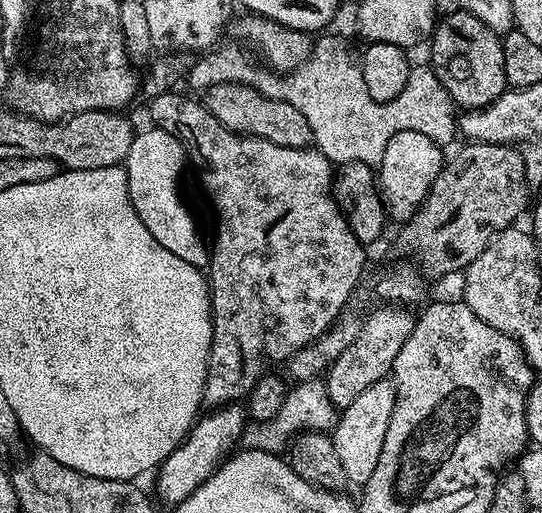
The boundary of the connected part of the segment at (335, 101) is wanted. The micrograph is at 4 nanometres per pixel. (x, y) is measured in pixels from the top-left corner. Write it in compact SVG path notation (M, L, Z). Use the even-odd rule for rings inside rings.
M324 37L321 41L317 40L312 46L311 57L307 57L297 69L287 75L281 75L267 67L252 69L253 58L239 44L231 44L225 49L216 47L197 56L192 68L186 74L186 81L200 91L207 90L210 85L221 83L253 85L256 90L271 97L273 101L285 101L290 103L290 107L298 107L298 111L306 115L306 123L310 123L315 148L325 153L328 160L333 163L357 161L363 165L375 166L386 151L386 143L390 143L390 139L398 135L398 131L422 131L422 135L430 135L430 139L434 139L441 147L448 147L452 136L457 136L458 106L446 91L446 87L442 87L436 72L427 64L420 65L417 69L416 66L409 68L408 82L406 87L402 87L402 95L389 101L375 101L366 91L366 79L362 79L361 58L357 54L355 57L348 50L347 43L340 37Z

